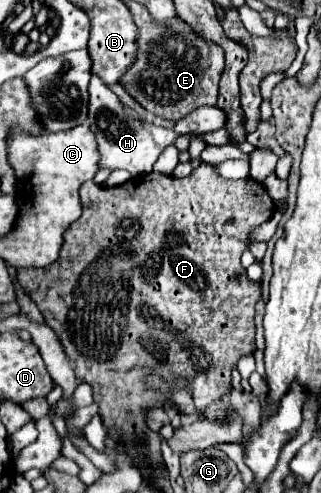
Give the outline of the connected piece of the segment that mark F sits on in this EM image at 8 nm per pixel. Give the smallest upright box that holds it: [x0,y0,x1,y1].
[16,165,274,477]

